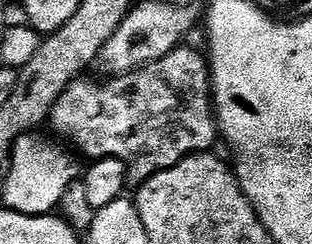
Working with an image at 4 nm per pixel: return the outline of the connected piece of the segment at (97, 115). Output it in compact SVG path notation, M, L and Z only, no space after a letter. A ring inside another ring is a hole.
M182 45L174 49L171 53L167 53L167 57L163 57L159 61L149 63L146 67L140 67L138 71L132 71L126 75L118 75L116 77L106 78L105 83L97 84L93 81L87 81L88 78L82 77L73 81L59 97L59 101L52 107L52 113L49 118L50 128L53 127L61 136L62 140L69 140L78 149L87 156L88 160L96 161L99 159L118 159L123 161L127 172L127 179L130 184L140 185L146 183L151 176L159 173L163 169L171 169L171 165L179 165L179 161L183 161L189 155L203 155L214 150L213 147L219 143L219 132L217 129L217 116L213 106L213 96L211 94L211 84L209 81L209 64L206 56L201 55L197 51L192 51L188 45Z

